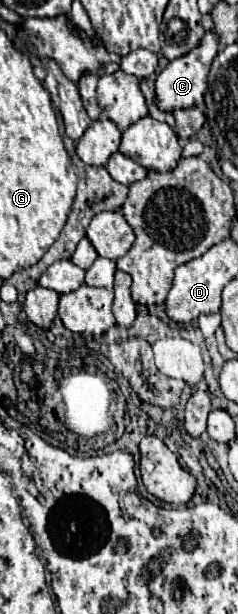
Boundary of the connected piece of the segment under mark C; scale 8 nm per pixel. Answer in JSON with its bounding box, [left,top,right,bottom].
[155,31,219,113]

